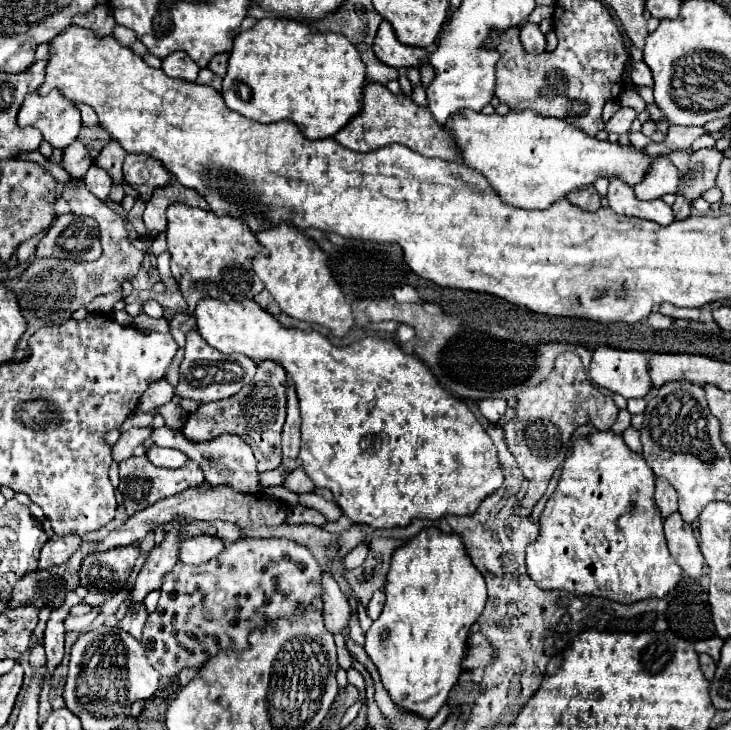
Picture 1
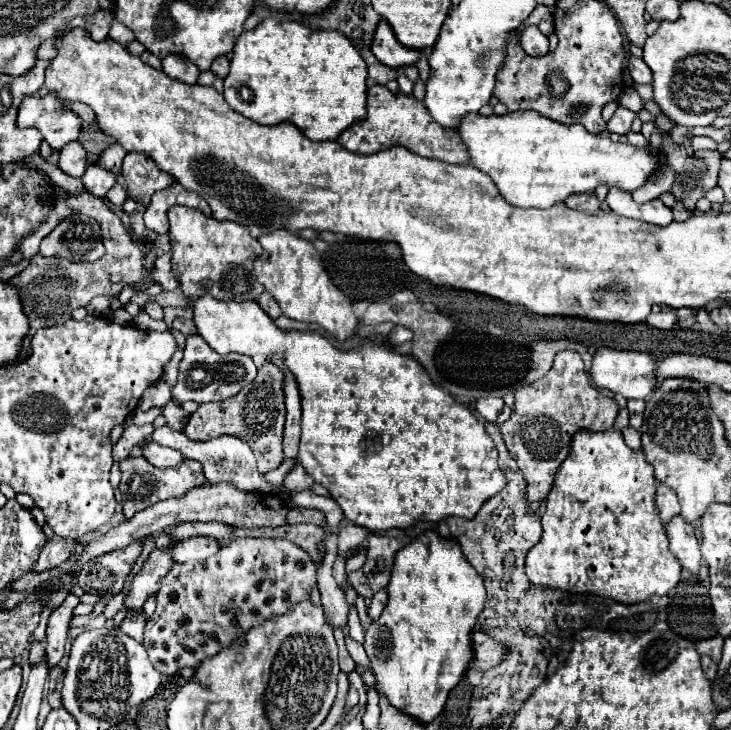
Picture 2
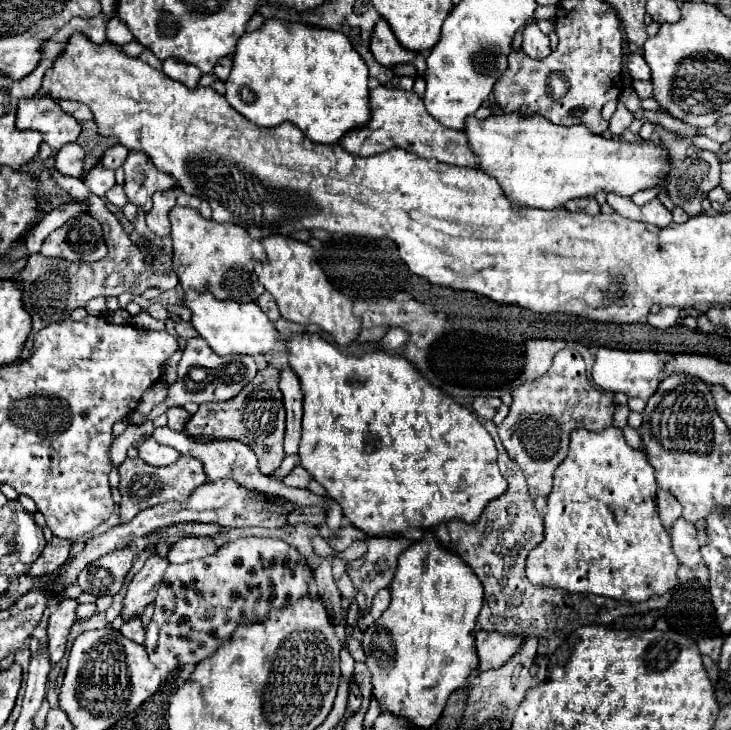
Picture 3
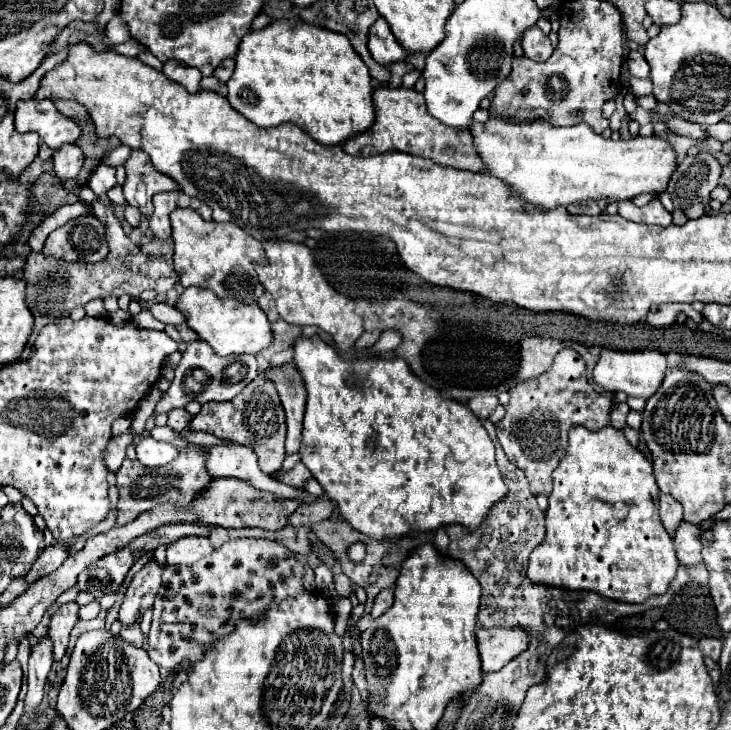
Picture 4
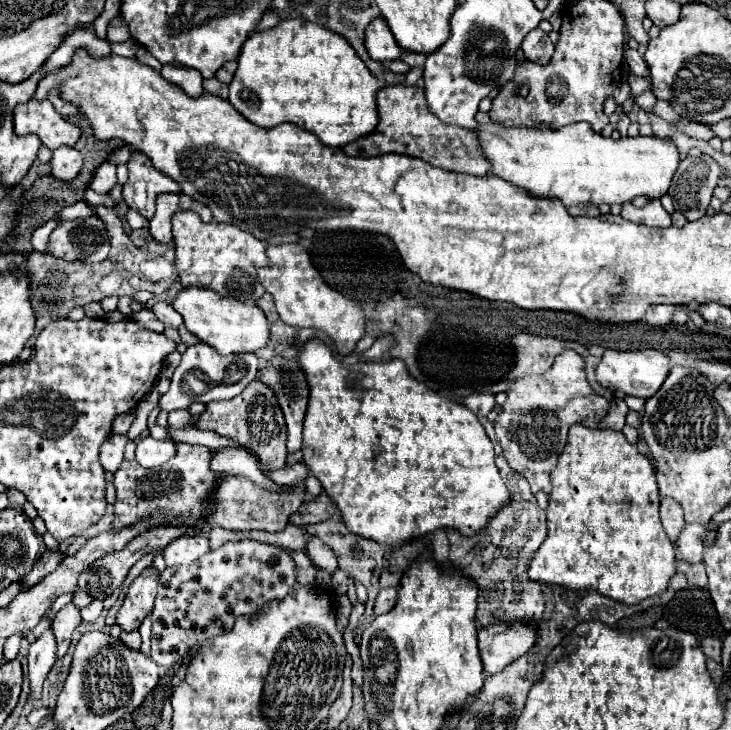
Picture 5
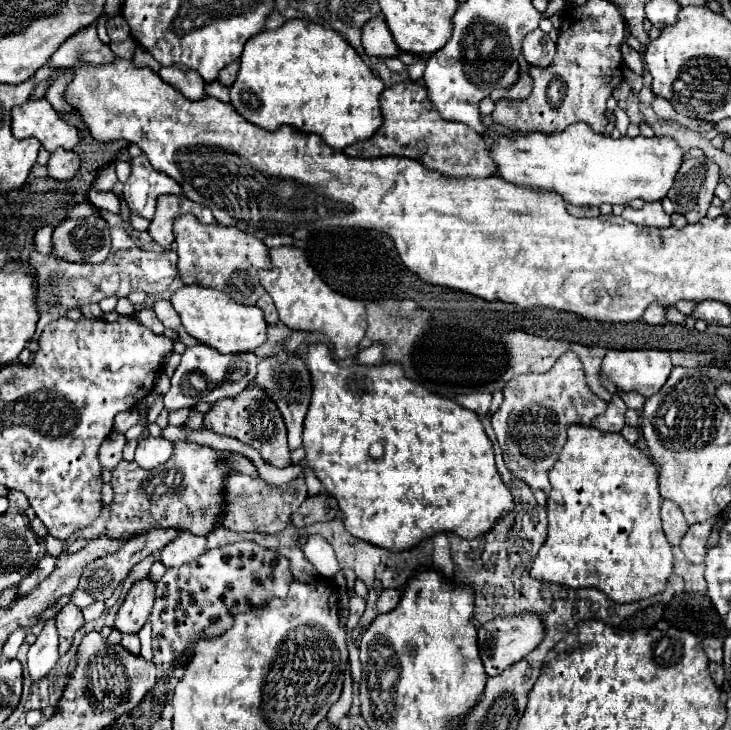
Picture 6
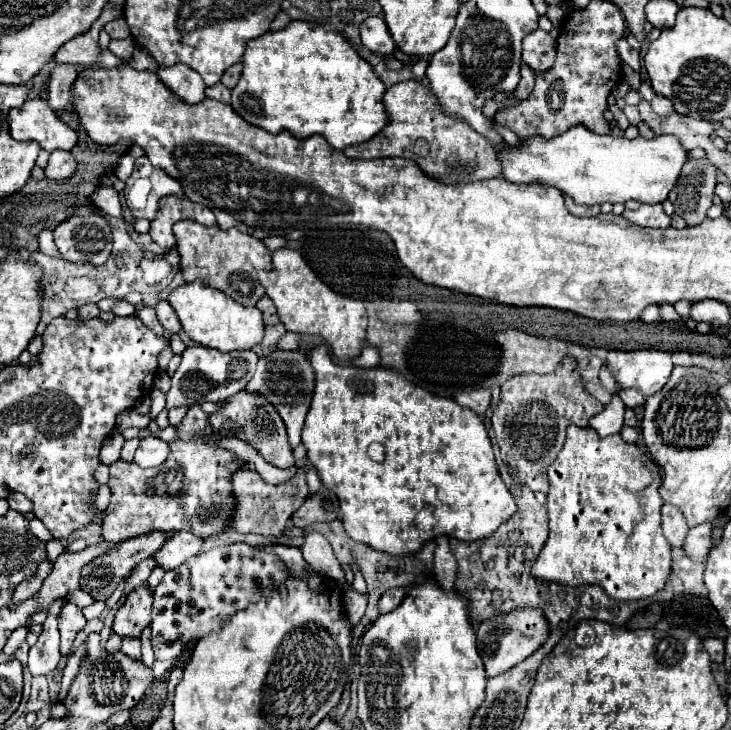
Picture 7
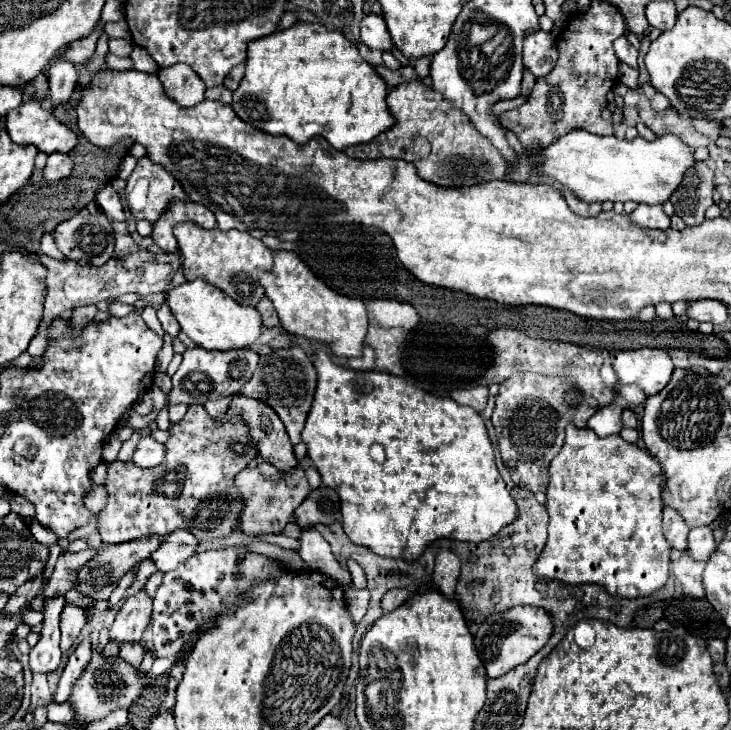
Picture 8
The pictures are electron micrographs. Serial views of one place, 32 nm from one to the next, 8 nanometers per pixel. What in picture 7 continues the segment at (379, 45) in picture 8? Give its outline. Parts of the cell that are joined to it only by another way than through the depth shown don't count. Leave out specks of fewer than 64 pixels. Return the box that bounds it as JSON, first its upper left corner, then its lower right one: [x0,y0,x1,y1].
[360,16,394,56]

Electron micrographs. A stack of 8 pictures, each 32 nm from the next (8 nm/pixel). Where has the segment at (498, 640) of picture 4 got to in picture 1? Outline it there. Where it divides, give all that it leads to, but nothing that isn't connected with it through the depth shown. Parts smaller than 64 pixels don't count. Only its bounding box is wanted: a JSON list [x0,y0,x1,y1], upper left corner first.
[464,632,496,670]

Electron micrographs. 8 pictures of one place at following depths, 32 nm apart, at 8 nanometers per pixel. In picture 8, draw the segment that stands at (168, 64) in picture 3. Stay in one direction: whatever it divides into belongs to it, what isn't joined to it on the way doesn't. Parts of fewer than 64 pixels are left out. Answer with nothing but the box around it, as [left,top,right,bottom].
[158,64,204,108]

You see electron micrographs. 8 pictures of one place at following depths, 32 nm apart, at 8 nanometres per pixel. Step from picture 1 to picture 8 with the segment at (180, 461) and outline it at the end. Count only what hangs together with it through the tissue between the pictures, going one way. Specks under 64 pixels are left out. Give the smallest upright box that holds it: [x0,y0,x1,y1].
[132,436,164,468]

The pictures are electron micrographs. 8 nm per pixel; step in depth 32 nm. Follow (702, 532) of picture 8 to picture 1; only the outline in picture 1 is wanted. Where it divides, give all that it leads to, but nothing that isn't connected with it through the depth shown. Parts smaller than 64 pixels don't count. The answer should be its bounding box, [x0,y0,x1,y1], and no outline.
[664,512,704,578]

